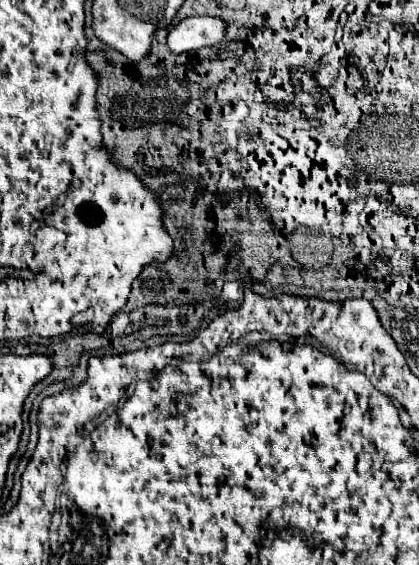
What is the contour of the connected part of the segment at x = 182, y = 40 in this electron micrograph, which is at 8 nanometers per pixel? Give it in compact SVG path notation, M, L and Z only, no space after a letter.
M189 17L169 31L169 47L175 53L185 53L201 47L217 47L225 37L227 23L219 17Z

